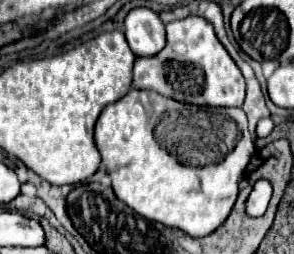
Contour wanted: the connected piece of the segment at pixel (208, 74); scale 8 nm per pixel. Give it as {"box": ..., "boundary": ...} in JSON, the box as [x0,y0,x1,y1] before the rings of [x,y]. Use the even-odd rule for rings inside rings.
{"box":[133,17,245,107],"boundary":[[[187,17],[167,25],[167,45],[157,57],[135,59],[133,87],[151,89],[181,103],[207,107],[241,107],[245,99],[245,79],[219,43],[213,25],[203,17]]]}

